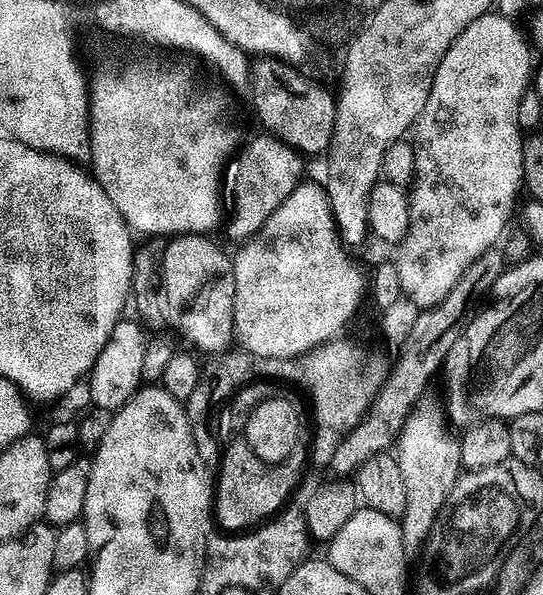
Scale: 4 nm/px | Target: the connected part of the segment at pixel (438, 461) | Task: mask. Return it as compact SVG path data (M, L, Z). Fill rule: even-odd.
M419 416L408 419L398 439L398 461L402 480L406 488L406 508L400 531L404 548L415 552L428 538L428 533L436 526L436 517L449 505L456 479L462 473L460 465L460 443L454 437L440 430L428 430L428 422Z

